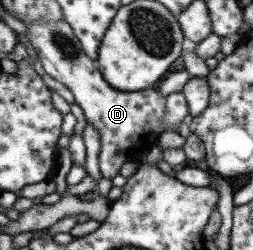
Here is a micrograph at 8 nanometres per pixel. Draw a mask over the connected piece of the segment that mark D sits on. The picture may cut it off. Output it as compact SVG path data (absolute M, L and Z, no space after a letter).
M25 19L25 21L22 22L25 24L25 27L27 27L25 37L29 39L31 45L38 54L39 62L42 65L44 71L48 73L50 77L62 83L66 88L68 88L72 92L72 95L74 96L74 101L83 109L86 120L89 122L89 124L93 124L93 126L95 126L95 128L99 130L99 134L101 134L102 143L102 148L100 151L100 174L102 175L102 177L106 177L110 180L113 179L113 177L117 177L117 175L121 173L121 169L123 169L123 165L125 165L127 161L137 160L141 153L149 151L149 149L151 149L153 145L157 146L157 141L159 141L158 137L161 137L161 135L165 133L163 123L165 121L165 113L167 111L168 106L168 99L159 91L159 89L155 90L153 88L149 88L143 91L128 92L114 88L112 84L110 84L108 80L105 79L105 76L98 67L97 62L93 61L93 59L89 59L89 55L84 52L84 48L81 45L80 39L77 37L77 34L74 33L73 27L71 27L71 25L66 20L61 20L60 22L55 23L47 23L45 22L45 20L43 20L43 22L41 22L41 20L33 22L33 20Z

